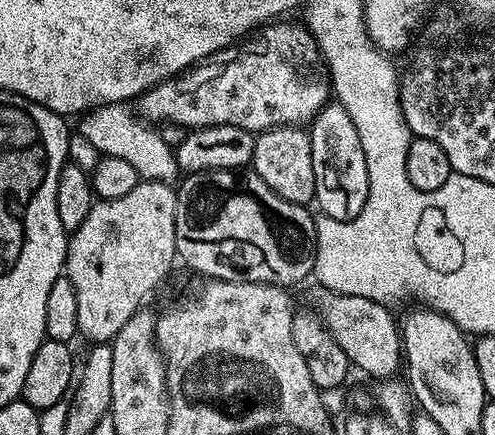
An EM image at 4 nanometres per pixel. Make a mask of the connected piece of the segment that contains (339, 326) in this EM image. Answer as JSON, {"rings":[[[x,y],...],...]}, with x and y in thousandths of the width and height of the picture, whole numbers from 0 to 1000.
{"rings":[[[644,662],[640,671],[638,717],[659,745],[659,759],[687,789],[687,798],[695,798],[695,816],[703,816],[717,851],[733,848],[754,871],[780,871],[814,846],[808,747],[800,729],[796,738],[782,703],[719,678],[675,674],[669,664]]]}

